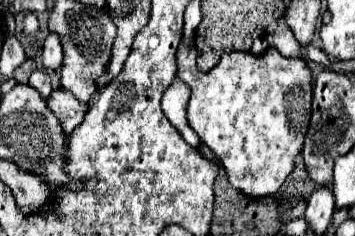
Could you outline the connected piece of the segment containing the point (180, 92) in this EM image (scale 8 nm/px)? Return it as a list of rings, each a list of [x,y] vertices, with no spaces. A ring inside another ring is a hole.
[[[176,76],[174,82],[166,88],[166,92],[164,92],[164,96],[162,96],[162,112],[164,112],[164,116],[170,120],[170,124],[182,134],[182,138],[184,138],[192,148],[198,148],[198,146],[202,144],[202,140],[200,140],[198,134],[190,128],[188,118],[186,118],[188,98],[190,98],[190,88],[188,88],[188,84]]]

